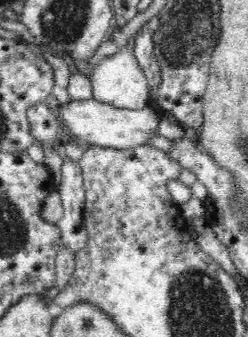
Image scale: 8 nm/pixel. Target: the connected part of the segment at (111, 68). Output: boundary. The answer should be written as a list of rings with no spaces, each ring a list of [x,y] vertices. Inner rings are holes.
[[[135,35],[117,53],[102,58],[100,63],[93,67],[90,81],[96,101],[110,104],[118,109],[141,110],[149,106],[151,88],[135,58],[134,37]]]

